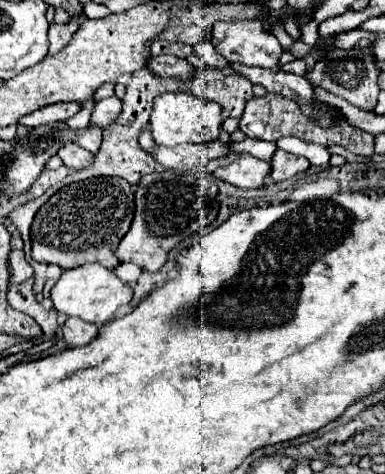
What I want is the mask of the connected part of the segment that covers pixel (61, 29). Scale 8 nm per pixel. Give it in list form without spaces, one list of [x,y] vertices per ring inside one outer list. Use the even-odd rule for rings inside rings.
[[[70,16],[70,22],[66,24],[50,24],[50,54],[56,54],[58,50],[62,50],[70,42],[78,26],[80,26],[80,20],[72,16]]]

